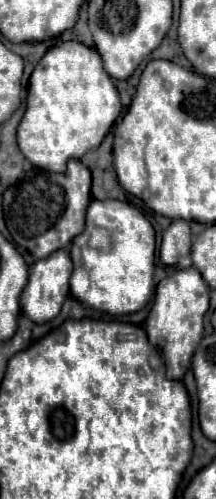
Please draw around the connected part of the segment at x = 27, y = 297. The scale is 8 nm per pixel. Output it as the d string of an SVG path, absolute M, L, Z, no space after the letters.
M57 250L51 256L37 260L31 274L29 274L29 282L27 282L27 286L21 294L23 314L29 316L37 324L45 324L51 318L55 318L61 312L61 306L63 306L65 298L69 296L69 276L71 276L71 272L73 272L73 260L71 260L67 250Z

